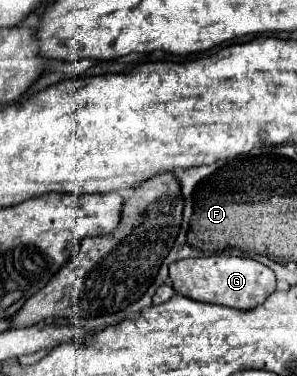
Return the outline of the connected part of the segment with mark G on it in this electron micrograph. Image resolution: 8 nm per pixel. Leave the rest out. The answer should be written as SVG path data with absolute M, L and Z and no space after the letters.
M196 257L182 259L170 265L170 281L176 293L194 301L216 303L234 309L254 309L276 291L276 275L260 261L248 257Z

